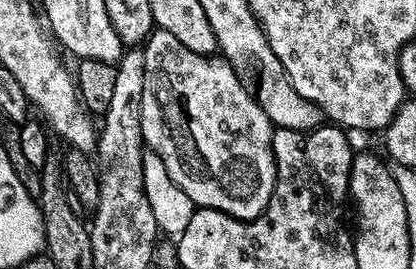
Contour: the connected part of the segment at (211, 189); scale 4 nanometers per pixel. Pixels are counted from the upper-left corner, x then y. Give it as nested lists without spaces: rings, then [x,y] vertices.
[[[154,30],[153,34],[144,40],[143,50],[147,61],[147,73],[143,73],[143,137],[146,148],[156,153],[163,161],[163,165],[167,165],[167,173],[171,173],[171,181],[175,181],[175,185],[179,185],[179,189],[183,189],[183,193],[187,193],[187,197],[191,197],[194,208],[215,209],[236,219],[259,217],[269,204],[273,187],[277,184],[277,162],[273,156],[275,128],[265,110],[258,105],[254,92],[250,88],[248,91],[241,84],[242,76],[224,57],[210,57],[195,53],[191,49],[187,49],[187,45],[181,45],[178,38],[166,31]]]

